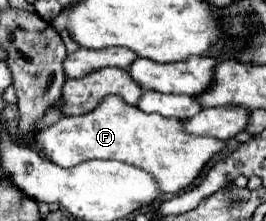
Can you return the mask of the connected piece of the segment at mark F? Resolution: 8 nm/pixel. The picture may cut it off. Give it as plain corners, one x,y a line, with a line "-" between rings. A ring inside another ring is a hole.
107,96
95,110
81,116
63,116
57,124
37,132
37,142
61,168
73,168
87,160
119,160
139,166
157,178
163,192
179,194
201,174
203,166
223,152
225,142
209,136
185,134
183,120
147,114
117,96

